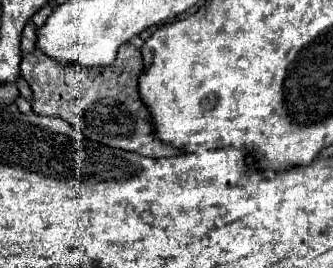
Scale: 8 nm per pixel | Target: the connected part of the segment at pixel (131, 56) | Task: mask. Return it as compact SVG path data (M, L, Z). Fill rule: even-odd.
M122 44L116 62L108 68L80 68L62 66L42 52L32 52L22 58L22 76L32 88L32 110L42 116L58 116L72 128L82 132L88 140L120 148L126 152L138 152L150 158L174 156L176 148L162 144L150 126L150 114L138 98L138 76L142 70L140 50L132 44Z

